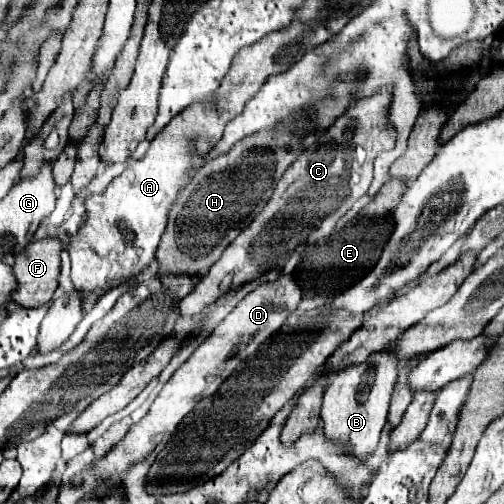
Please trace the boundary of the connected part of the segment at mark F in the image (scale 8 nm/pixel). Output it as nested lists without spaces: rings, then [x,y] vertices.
[[[44,238],[30,242],[18,256],[14,264],[14,274],[18,280],[18,288],[14,292],[14,302],[24,308],[38,308],[48,304],[54,290],[58,288],[58,274],[60,274],[60,254],[66,250],[66,242],[62,238]]]

